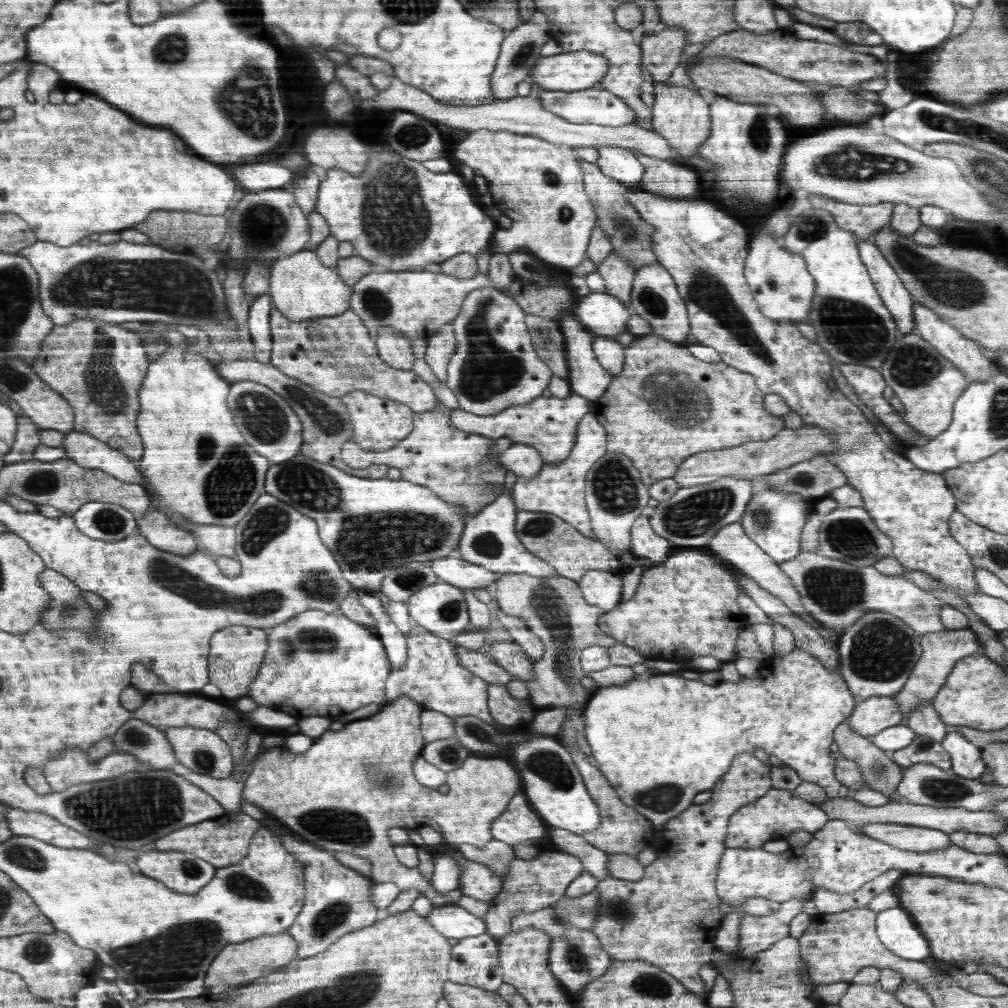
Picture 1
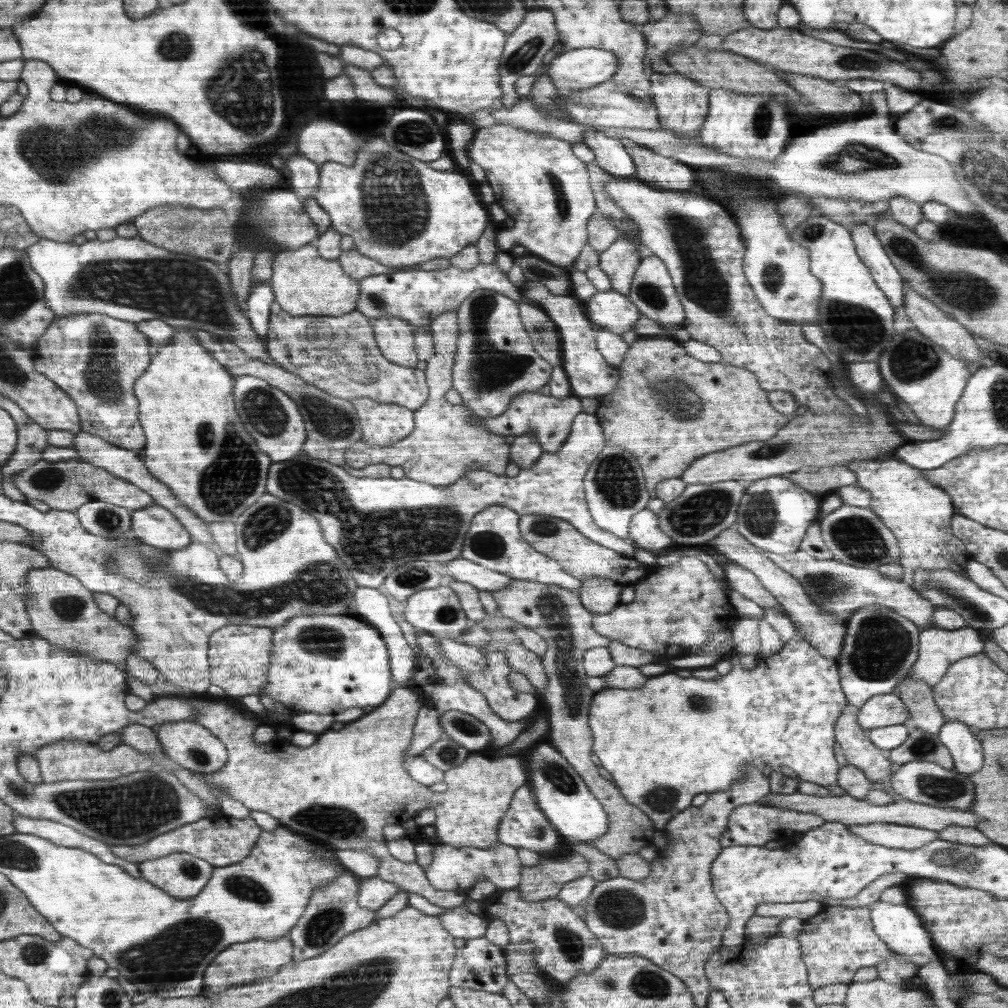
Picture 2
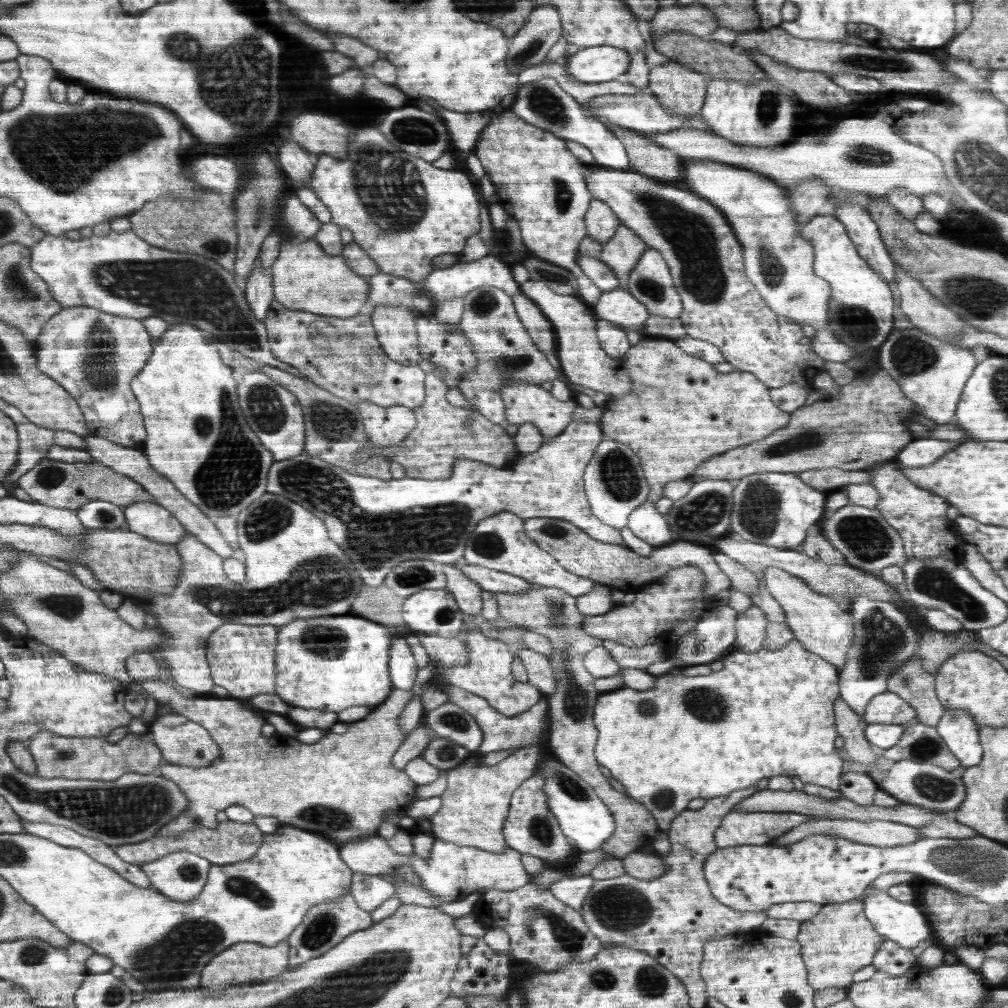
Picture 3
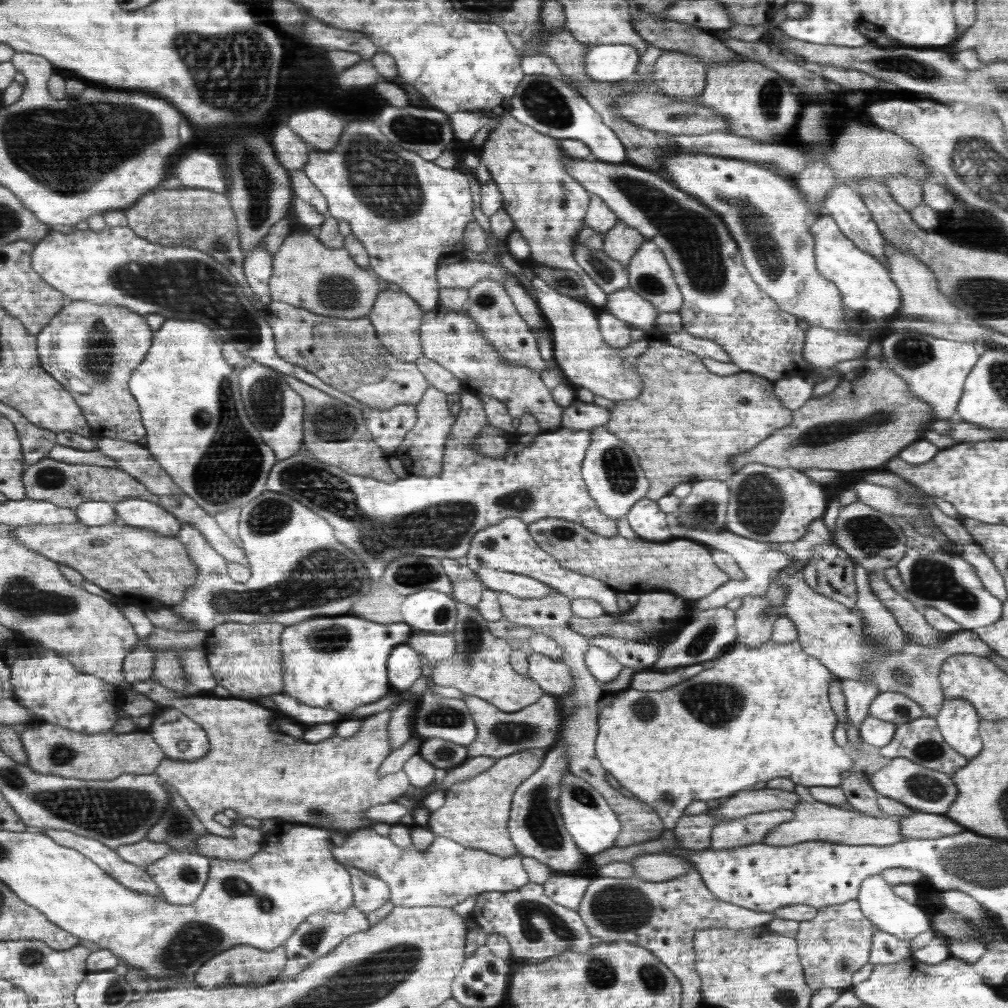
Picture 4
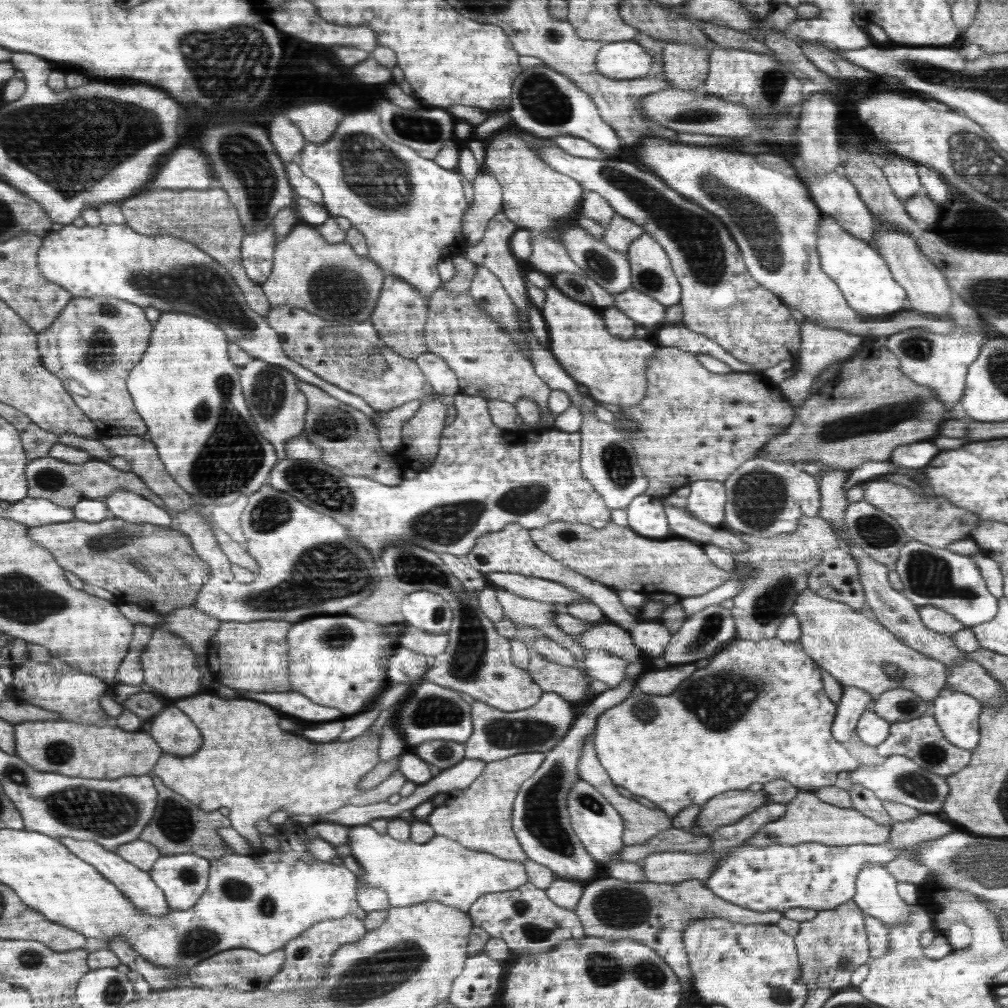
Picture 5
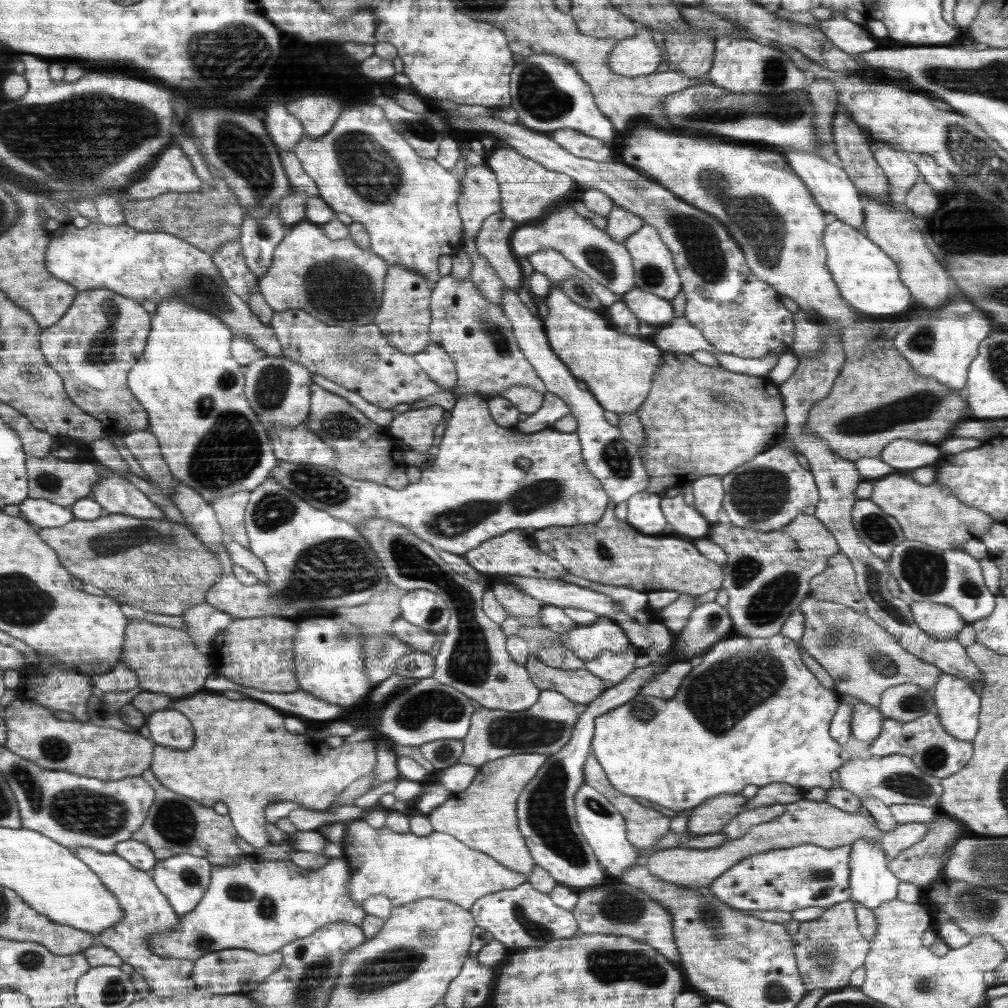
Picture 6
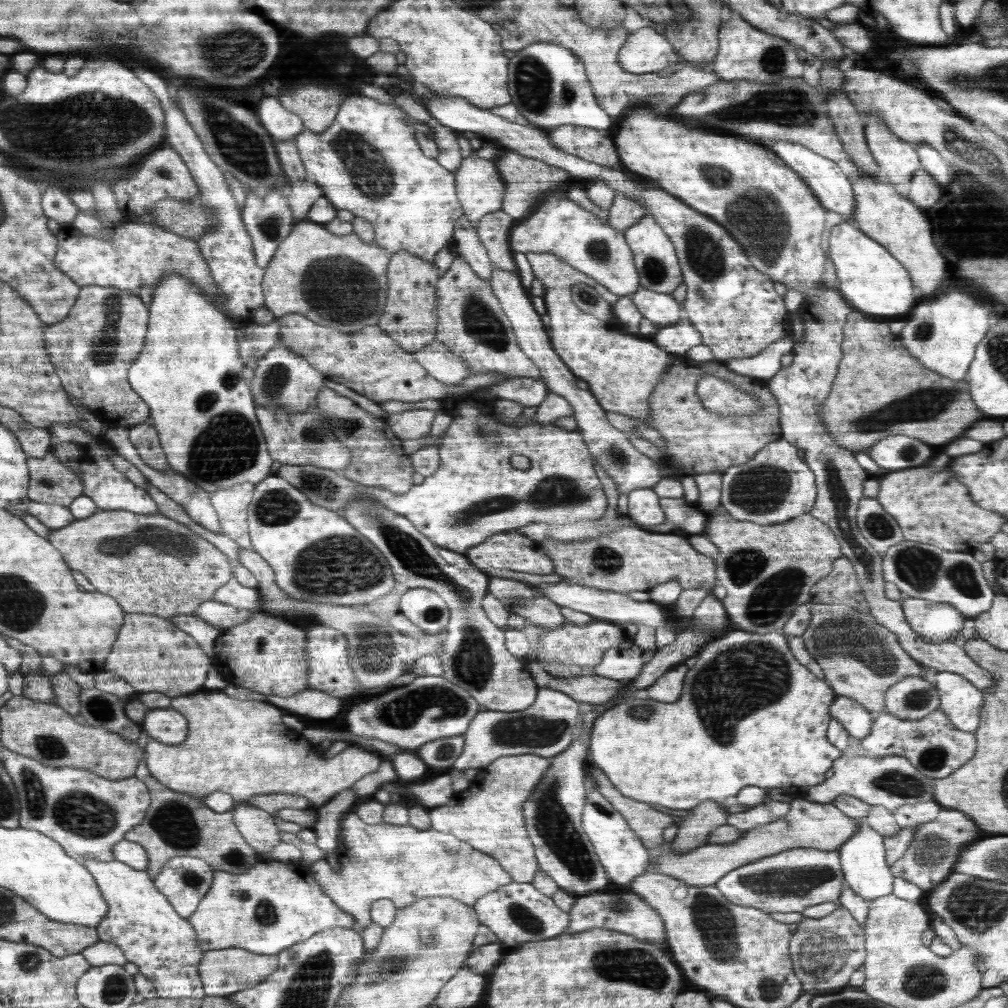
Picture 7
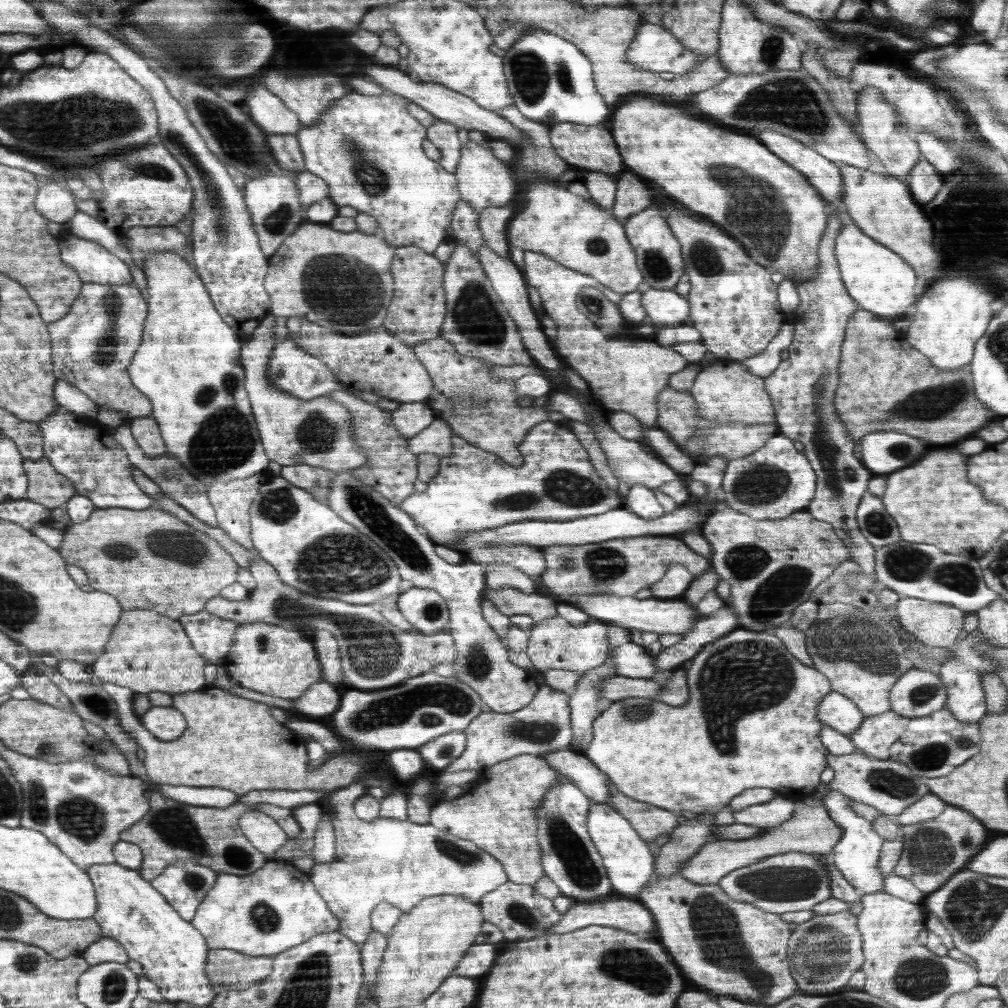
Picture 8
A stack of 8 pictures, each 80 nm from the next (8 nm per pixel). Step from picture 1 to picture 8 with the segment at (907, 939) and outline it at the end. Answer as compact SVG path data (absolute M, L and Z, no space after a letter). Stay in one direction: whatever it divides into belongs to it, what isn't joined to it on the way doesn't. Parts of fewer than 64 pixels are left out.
M834 790L820 803L826 807L828 817L843 830L838 844L835 848L832 848L830 862L834 863L834 866L844 875L844 878L854 888L862 891L863 894L882 892L886 876L879 872L877 862L880 860L882 846L885 841L874 830L872 823L858 816L858 814L854 814L854 810L850 808L850 800L848 796Z

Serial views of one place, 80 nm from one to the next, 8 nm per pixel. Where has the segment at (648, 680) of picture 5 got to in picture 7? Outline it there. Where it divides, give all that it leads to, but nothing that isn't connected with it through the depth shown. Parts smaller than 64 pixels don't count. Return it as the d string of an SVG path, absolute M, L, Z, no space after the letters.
M681 663L675 665L666 674L663 674L652 686L644 690L643 695L664 703L676 702L682 696L685 674L688 667Z

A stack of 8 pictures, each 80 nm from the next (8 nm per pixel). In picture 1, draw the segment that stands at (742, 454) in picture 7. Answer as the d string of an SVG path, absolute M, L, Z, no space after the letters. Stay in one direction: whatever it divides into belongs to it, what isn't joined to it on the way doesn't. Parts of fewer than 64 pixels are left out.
M639 336L630 345L625 347L624 368L616 378L613 378L612 383L606 389L606 392L594 402L592 409L596 420L604 427L607 435L607 452L621 452L632 460L633 465L640 473L640 478L644 486L650 487L656 480L662 478L673 478L677 468L689 456L706 451L721 451L722 449L734 448L747 444L753 441L770 440L780 430L785 427L783 417L774 416L764 408L764 393L758 390L755 380L751 375L748 375L736 368L728 366L723 361L718 363L702 362L695 358L695 356L685 346L676 346L672 342L666 342L654 336Z

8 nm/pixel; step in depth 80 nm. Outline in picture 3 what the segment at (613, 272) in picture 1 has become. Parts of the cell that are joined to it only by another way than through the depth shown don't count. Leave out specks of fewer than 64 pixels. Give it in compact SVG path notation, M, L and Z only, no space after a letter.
M621 224L603 244L598 257L617 274L619 288L626 289L629 274L645 249L645 242L633 230Z

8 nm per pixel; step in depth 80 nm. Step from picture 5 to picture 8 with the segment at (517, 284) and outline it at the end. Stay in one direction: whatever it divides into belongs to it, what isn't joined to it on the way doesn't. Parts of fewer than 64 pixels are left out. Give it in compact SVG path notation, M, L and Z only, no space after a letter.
M490 207L478 214L479 227L483 231L487 245L498 256L509 257L510 239L507 236L507 228L514 211L506 207Z

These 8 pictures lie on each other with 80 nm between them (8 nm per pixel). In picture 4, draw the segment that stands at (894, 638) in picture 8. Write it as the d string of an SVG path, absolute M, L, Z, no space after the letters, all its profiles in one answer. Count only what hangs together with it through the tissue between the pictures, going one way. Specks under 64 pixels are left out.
M776 572L769 582L786 587L783 608L798 631L797 641L803 651L817 658L839 680L873 680L879 692L904 693L915 700L924 710L926 717L935 718L944 702L939 674L942 663L955 654L976 654L981 657L995 655L974 632L960 630L951 634L938 648L928 648L916 643L908 643L899 651L883 653L863 631L863 614L856 608L848 608L832 600L804 582L804 574L784 575Z

